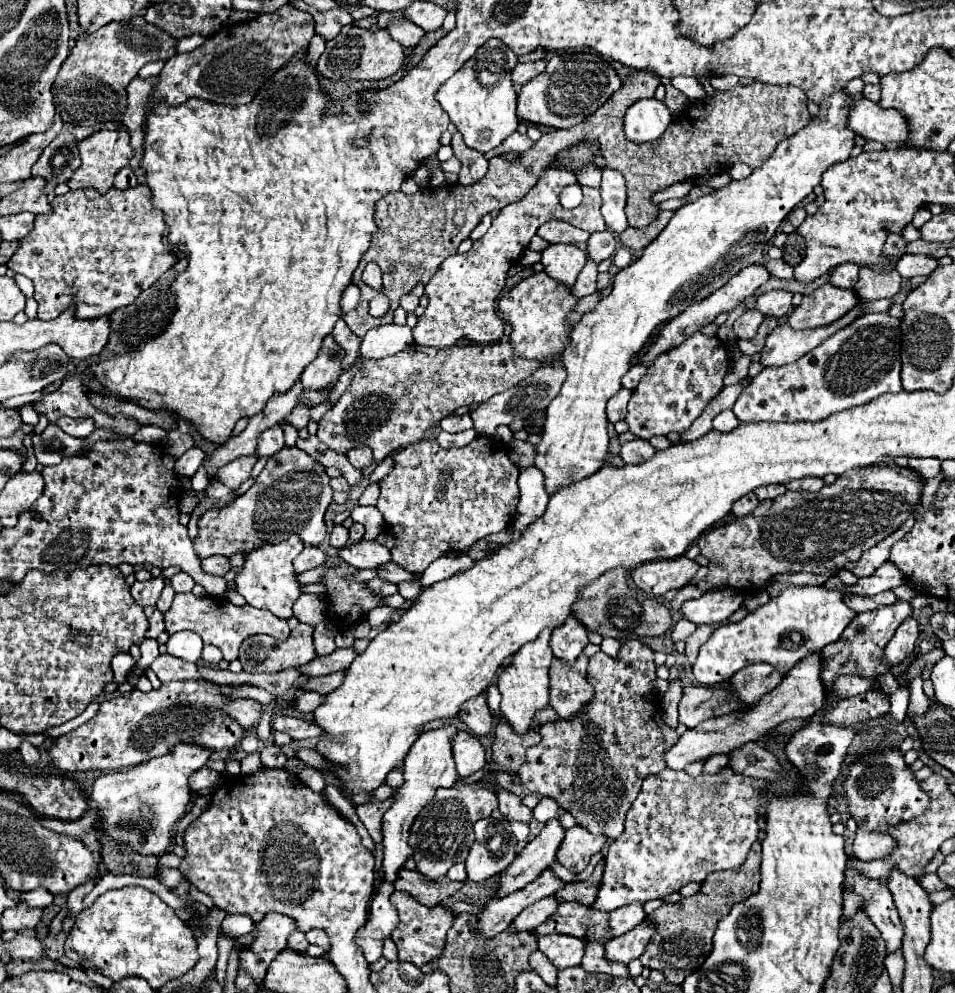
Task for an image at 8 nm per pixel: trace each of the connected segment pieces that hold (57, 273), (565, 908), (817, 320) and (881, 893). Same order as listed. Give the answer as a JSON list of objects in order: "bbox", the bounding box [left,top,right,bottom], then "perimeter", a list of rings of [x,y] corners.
[{"bbox":[7,188,175,320],"perimeter":[[[111,188],[107,194],[99,194],[97,190],[69,190],[67,194],[63,196],[55,196],[51,202],[51,212],[49,214],[37,214],[35,216],[35,226],[31,230],[31,234],[27,234],[27,238],[23,238],[19,242],[19,248],[17,252],[13,254],[13,258],[7,262],[9,270],[17,272],[17,274],[23,274],[27,278],[33,280],[33,286],[35,286],[35,292],[33,292],[33,298],[37,300],[39,304],[39,314],[37,318],[39,320],[53,320],[61,314],[61,306],[63,308],[75,308],[77,310],[77,318],[97,318],[97,316],[109,316],[111,312],[115,312],[117,308],[123,308],[123,306],[129,306],[143,290],[147,290],[153,282],[157,282],[173,264],[175,264],[175,256],[169,252],[169,248],[165,246],[163,242],[163,230],[165,230],[165,220],[163,220],[163,212],[159,208],[153,206],[153,202],[149,198],[139,198],[139,200],[133,200],[131,202],[131,190],[117,190],[117,188]]]},{"bbox":[533,902,611,942],"perimeter":[[[563,902],[559,904],[559,910],[547,918],[547,922],[539,924],[533,930],[533,936],[545,936],[545,934],[569,934],[575,938],[581,938],[583,942],[609,942],[611,940],[611,928],[607,926],[609,914],[599,914],[597,910],[591,910],[589,906],[577,904],[577,902]]]},{"bbox":[789,284,859,330],"perimeter":[[[823,284],[813,294],[803,296],[801,304],[791,312],[789,324],[795,330],[827,326],[839,320],[841,316],[845,316],[857,302],[859,298],[853,290],[843,290],[831,284]]]},{"bbox":[847,870,903,954],"perimeter":[[[847,870],[847,882],[851,884],[851,890],[859,890],[859,894],[863,894],[865,912],[881,932],[887,946],[887,954],[897,952],[903,944],[903,924],[897,914],[889,888],[881,882],[877,884],[877,882],[867,882],[867,878],[859,878],[855,870]]]}]

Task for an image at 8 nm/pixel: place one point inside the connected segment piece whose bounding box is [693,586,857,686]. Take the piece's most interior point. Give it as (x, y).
(800, 621)

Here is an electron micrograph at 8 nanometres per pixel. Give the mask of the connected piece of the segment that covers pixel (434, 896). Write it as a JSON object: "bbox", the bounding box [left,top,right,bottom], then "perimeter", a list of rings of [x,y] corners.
{"bbox":[395,868,465,908],"perimeter":[[[403,868],[395,880],[397,890],[409,892],[413,898],[417,898],[421,904],[425,904],[429,908],[445,902],[463,884],[465,882],[451,882],[447,876],[443,876],[439,880],[429,880],[429,878],[423,878],[423,874],[419,874],[417,870],[411,872],[407,868]]]}

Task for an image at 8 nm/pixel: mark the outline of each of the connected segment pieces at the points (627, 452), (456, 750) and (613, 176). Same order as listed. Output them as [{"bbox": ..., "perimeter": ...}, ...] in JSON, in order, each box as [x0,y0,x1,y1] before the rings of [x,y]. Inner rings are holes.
[{"bbox":[621,440,657,464],"perimeter":[[[631,440],[631,442],[625,442],[621,446],[621,458],[625,464],[641,464],[645,460],[649,460],[657,450],[647,442],[647,440]]]},{"bbox":[451,730,487,778],"perimeter":[[[459,730],[459,734],[451,738],[451,750],[453,750],[457,776],[461,778],[471,776],[473,772],[481,770],[487,764],[481,742],[467,730]]]},{"bbox":[600,168,629,234],"perimeter":[[[602,168],[601,174],[600,192],[603,196],[601,214],[605,218],[607,228],[615,234],[621,234],[629,226],[625,218],[625,200],[627,200],[625,178],[621,172],[613,168]]]}]

